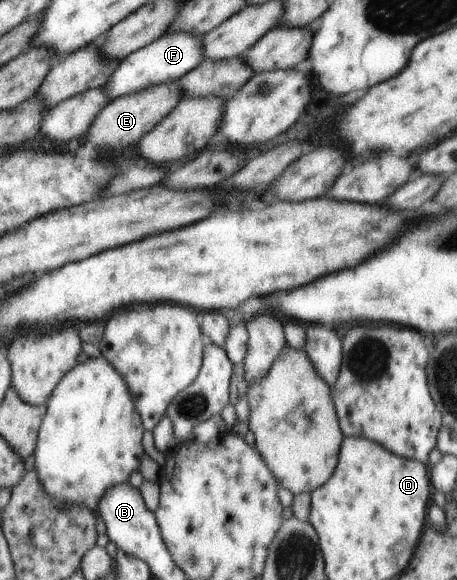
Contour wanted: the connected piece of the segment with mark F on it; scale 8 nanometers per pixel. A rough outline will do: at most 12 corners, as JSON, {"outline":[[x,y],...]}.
{"outline":[[166,33],[120,62],[112,100],[181,79],[205,60],[202,35]]}

